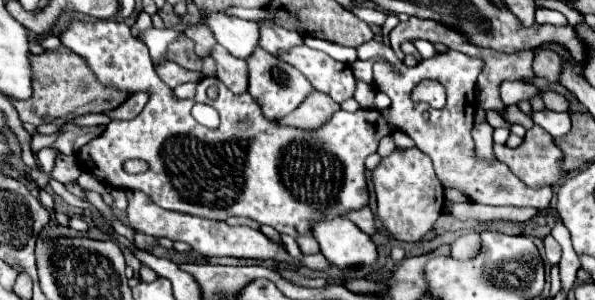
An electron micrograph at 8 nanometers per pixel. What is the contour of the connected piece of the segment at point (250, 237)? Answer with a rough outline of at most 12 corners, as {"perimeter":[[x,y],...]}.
{"perimeter":[[127,192],[127,224],[187,242],[201,256],[271,258],[313,270],[323,254],[295,260],[261,230],[157,208]]}

